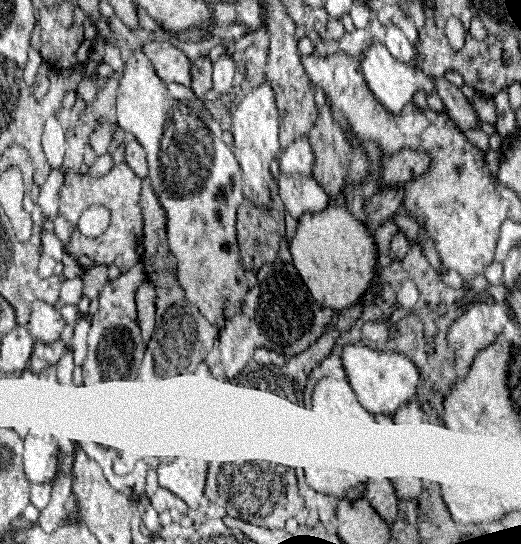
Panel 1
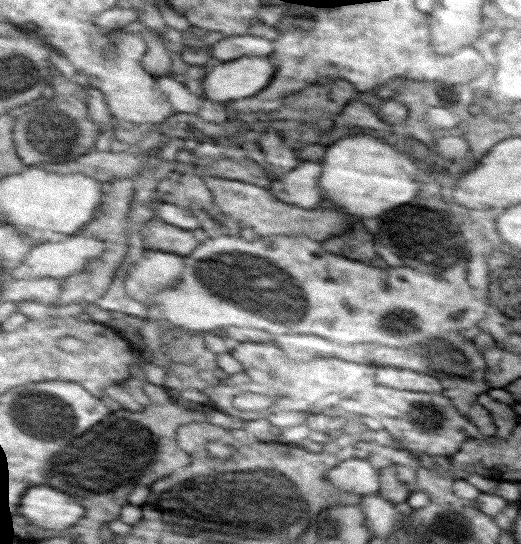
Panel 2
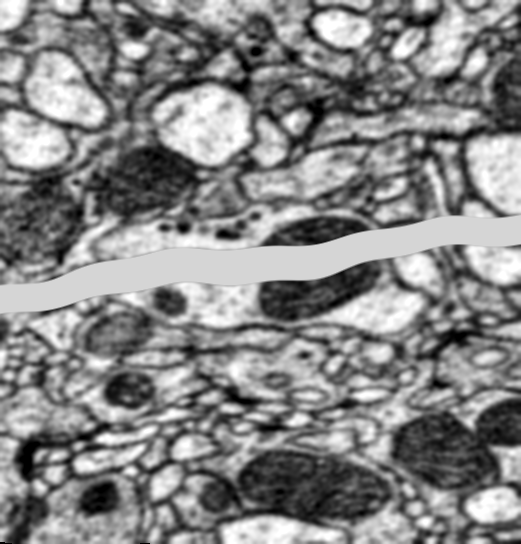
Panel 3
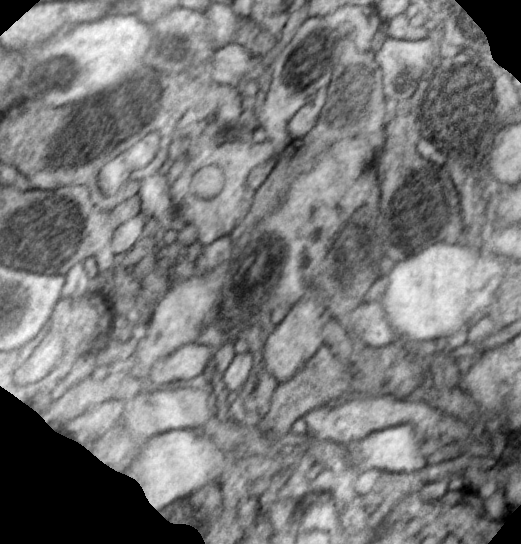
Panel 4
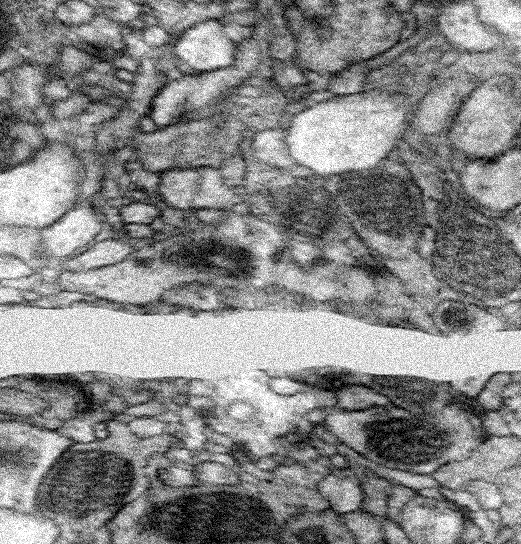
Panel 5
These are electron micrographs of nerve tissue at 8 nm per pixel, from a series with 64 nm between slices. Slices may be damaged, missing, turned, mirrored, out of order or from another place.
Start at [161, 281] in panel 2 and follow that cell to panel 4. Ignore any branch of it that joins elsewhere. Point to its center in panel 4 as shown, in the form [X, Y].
[187, 361]

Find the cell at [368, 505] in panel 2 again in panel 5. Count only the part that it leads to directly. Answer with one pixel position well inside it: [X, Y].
[369, 531]

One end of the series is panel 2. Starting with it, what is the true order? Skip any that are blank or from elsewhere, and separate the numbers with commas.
2, 3, 1, 4, 5

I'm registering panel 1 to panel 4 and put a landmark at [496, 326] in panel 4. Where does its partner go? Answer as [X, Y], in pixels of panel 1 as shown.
[415, 253]

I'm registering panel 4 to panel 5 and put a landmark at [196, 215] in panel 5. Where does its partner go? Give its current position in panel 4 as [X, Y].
[272, 321]

